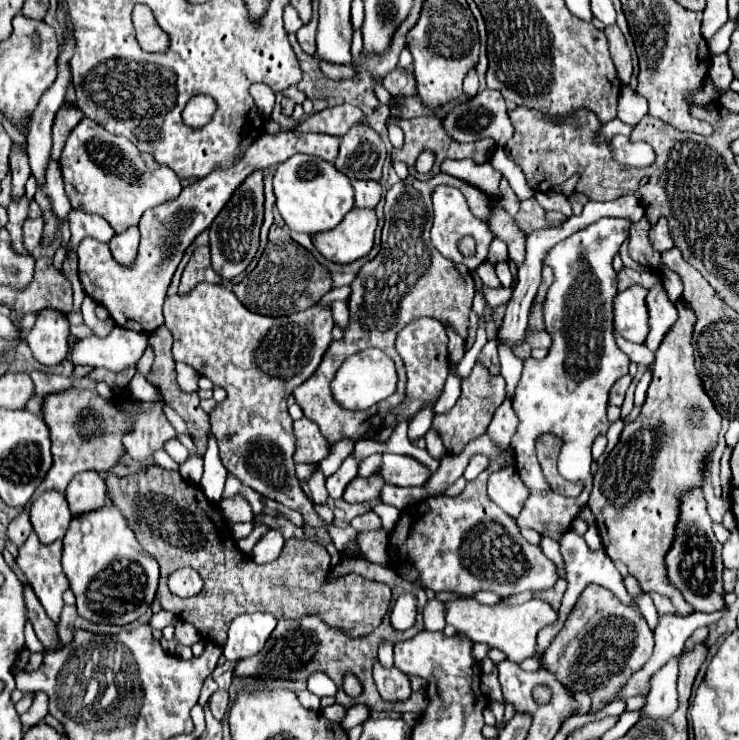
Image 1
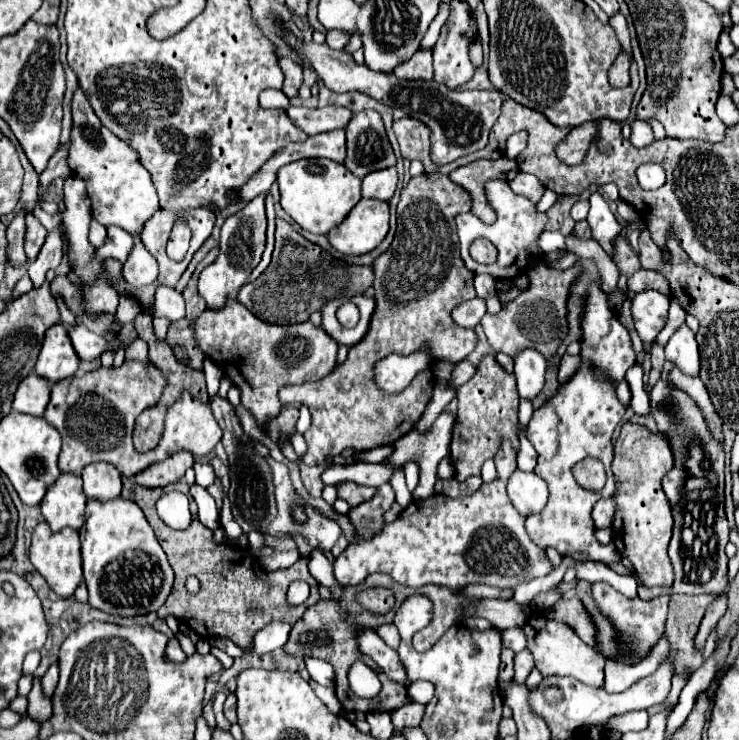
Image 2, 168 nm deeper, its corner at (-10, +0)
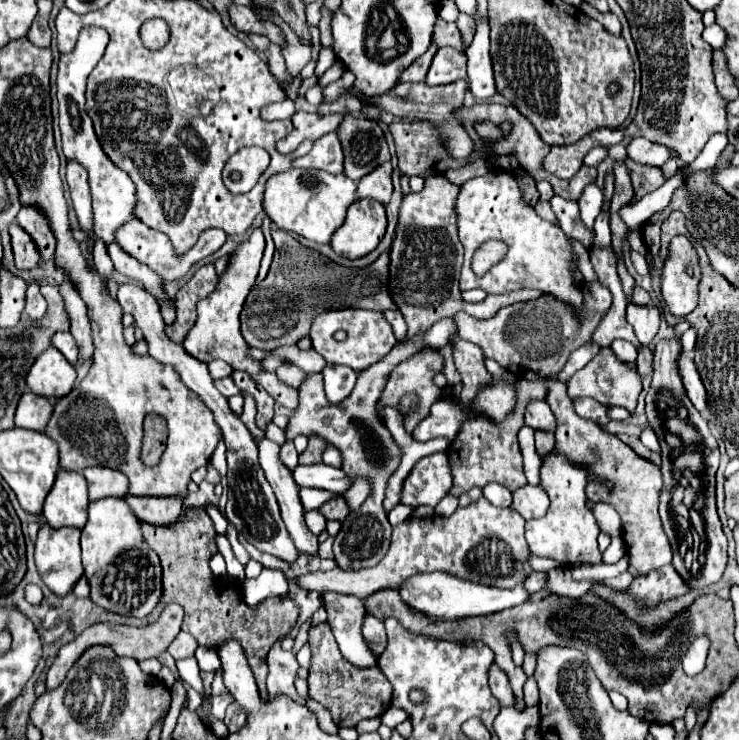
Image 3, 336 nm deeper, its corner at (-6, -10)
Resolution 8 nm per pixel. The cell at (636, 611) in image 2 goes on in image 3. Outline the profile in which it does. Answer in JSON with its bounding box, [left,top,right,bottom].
[628,564,688,604]

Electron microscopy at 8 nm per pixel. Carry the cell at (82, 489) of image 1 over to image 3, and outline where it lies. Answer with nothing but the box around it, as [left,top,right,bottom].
[84,468,128,500]

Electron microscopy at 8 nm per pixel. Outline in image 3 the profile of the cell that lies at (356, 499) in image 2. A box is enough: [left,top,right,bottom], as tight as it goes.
[318,496,348,522]

